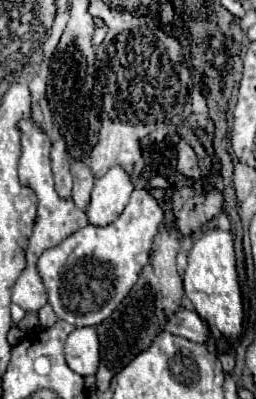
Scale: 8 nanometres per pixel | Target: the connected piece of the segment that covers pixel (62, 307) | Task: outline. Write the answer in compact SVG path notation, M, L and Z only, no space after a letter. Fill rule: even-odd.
M135 188L123 214L105 228L87 224L71 234L63 244L43 252L37 260L37 270L49 304L59 320L67 320L75 328L101 324L137 282L141 268L149 262L151 242L163 222L163 210L147 194Z

